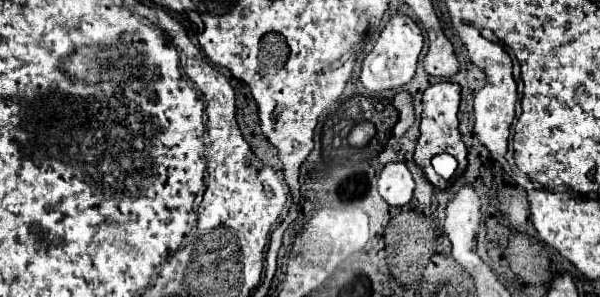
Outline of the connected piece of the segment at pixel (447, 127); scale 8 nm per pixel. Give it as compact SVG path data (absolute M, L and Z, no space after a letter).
M444 81L444 83L436 83L424 91L424 99L422 99L424 111L422 111L422 119L420 119L420 139L418 139L418 147L414 153L414 161L424 171L428 181L434 183L438 189L446 189L448 183L438 173L434 173L434 167L430 163L430 159L434 155L450 153L458 161L458 171L466 169L466 145L458 131L458 117L456 117L458 103L460 103L460 85L458 83Z

